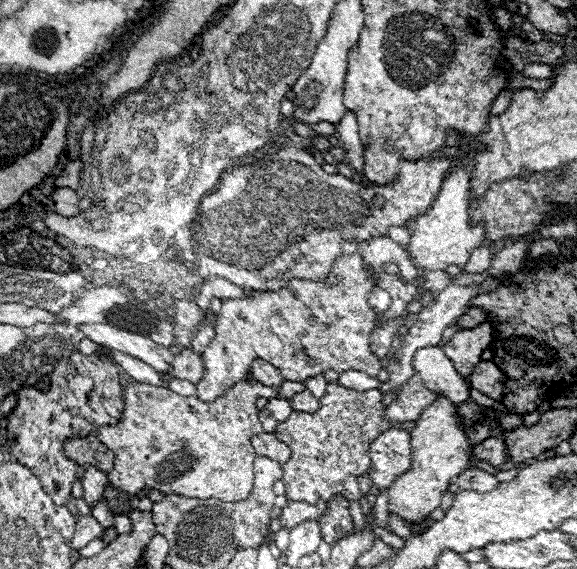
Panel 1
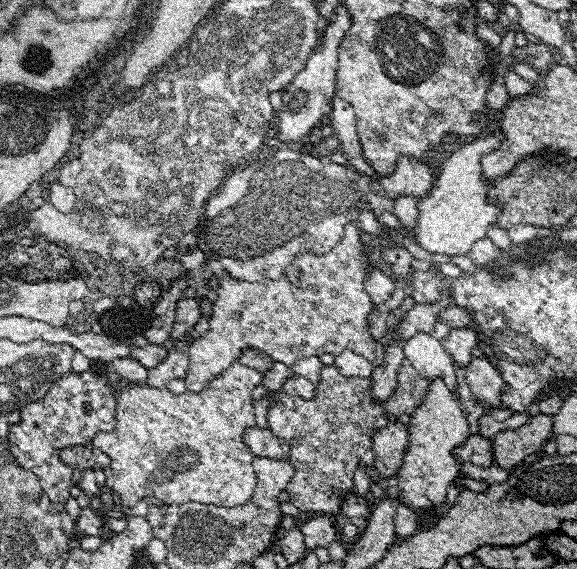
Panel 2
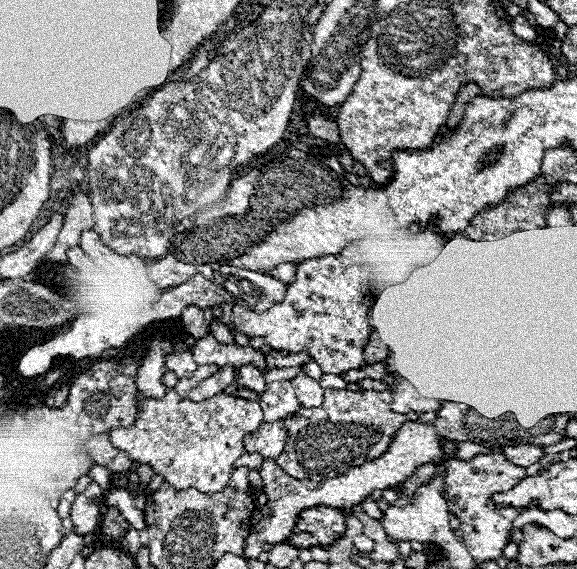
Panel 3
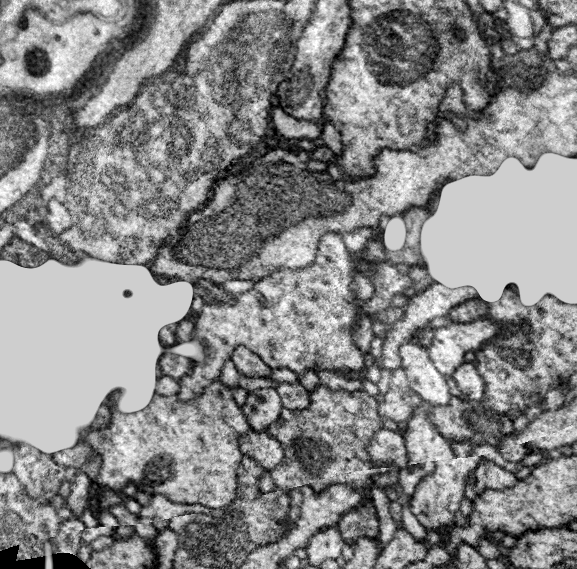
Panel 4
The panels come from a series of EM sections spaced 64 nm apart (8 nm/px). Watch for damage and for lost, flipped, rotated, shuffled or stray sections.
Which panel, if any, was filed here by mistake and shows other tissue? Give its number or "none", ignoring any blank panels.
none

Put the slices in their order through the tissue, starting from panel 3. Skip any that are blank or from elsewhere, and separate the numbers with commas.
3, 4, 1, 2

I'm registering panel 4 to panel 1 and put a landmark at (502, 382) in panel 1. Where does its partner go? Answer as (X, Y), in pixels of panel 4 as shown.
(482, 386)

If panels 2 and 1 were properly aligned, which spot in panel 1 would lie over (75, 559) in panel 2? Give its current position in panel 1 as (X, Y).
(77, 563)

